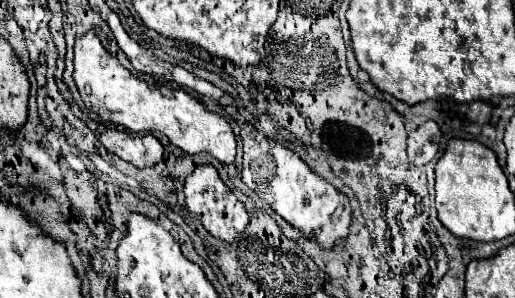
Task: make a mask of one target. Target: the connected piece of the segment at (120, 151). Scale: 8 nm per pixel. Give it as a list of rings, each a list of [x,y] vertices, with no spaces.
[[[101,127],[97,139],[123,161],[133,163],[135,167],[153,167],[163,159],[163,145],[153,135],[129,135],[125,131]]]

